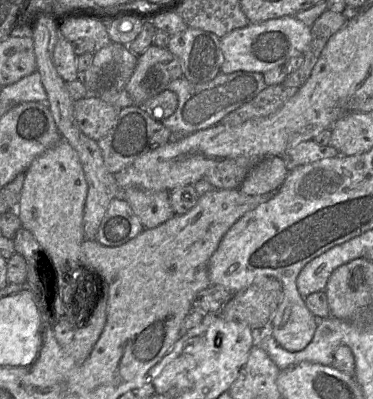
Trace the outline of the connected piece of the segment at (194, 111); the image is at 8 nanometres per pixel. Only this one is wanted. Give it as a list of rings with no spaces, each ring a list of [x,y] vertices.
[[[249,71],[220,72],[214,79],[201,84],[193,84],[184,77],[175,79],[166,89],[176,94],[178,105],[175,112],[161,123],[170,129],[173,138],[180,138],[218,124],[227,114],[252,100],[266,87],[262,73]]]

